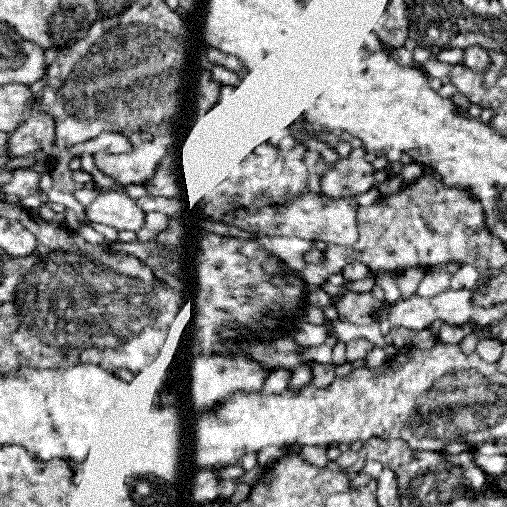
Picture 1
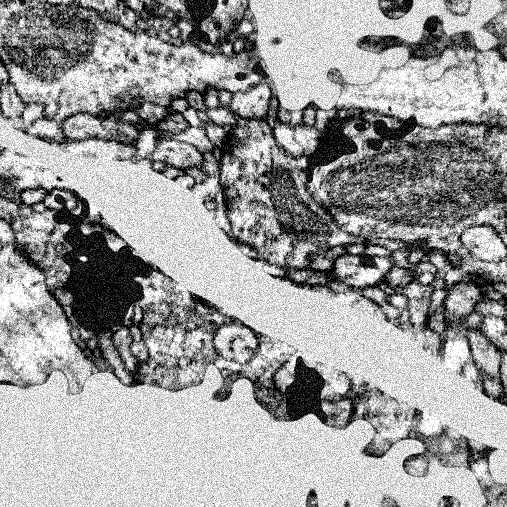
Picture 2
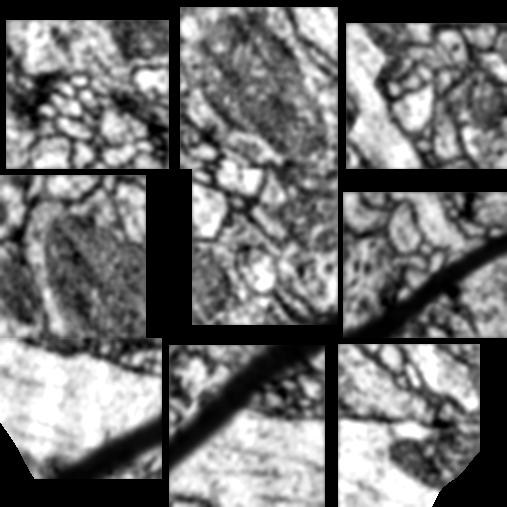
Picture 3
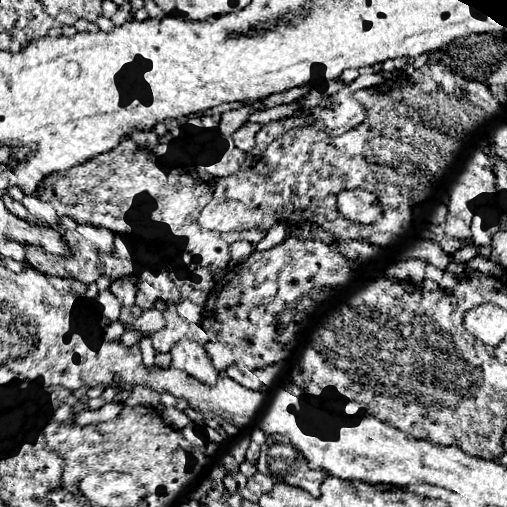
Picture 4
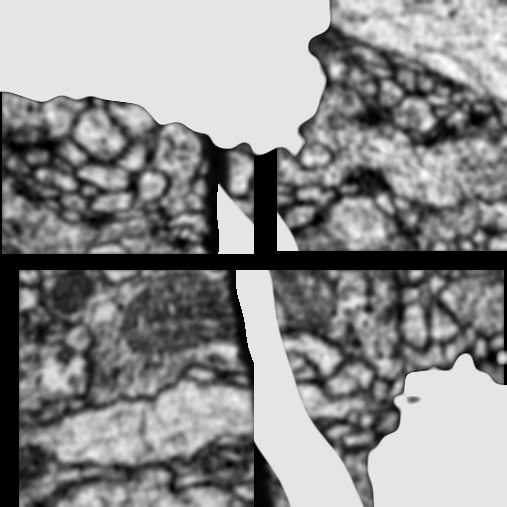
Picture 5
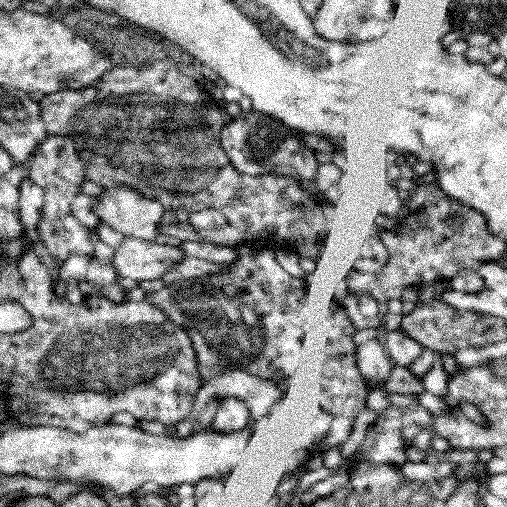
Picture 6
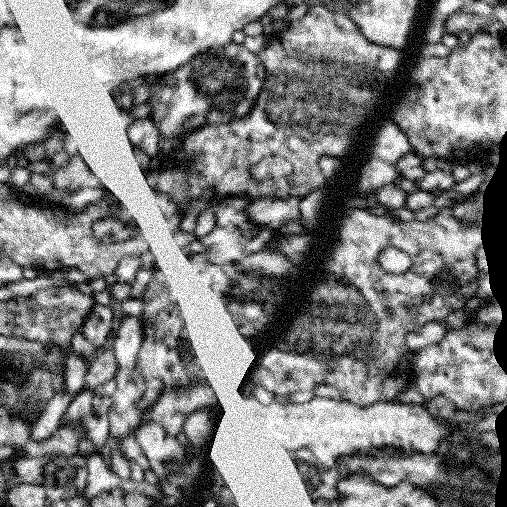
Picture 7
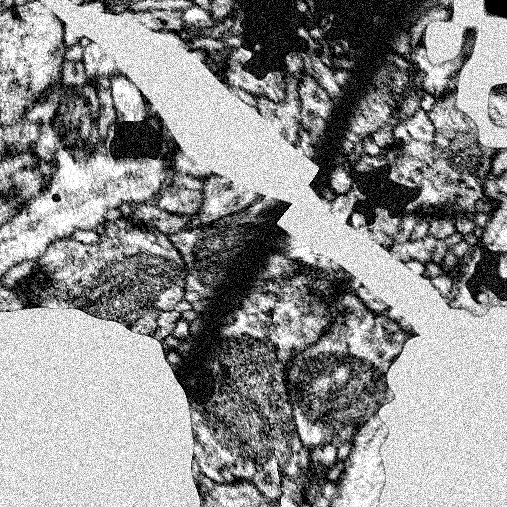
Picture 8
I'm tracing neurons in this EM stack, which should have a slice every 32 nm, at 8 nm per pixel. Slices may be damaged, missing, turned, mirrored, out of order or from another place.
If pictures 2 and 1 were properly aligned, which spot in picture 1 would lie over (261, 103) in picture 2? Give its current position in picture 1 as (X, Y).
(201, 383)

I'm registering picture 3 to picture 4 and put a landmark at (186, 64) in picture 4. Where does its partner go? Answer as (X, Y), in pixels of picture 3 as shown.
(240, 459)

